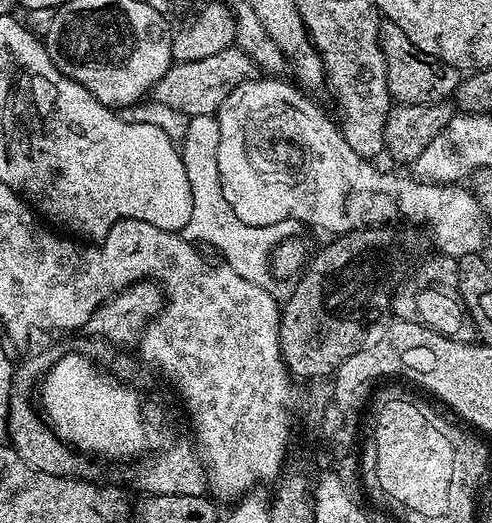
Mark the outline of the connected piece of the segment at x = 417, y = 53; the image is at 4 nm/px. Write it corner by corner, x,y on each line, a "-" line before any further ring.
382,21
379,28
379,48
385,62
385,75
389,97
394,103
403,105
434,106
436,102
452,99
457,93
459,72
451,64
441,62
435,56
415,48
411,40
393,22

